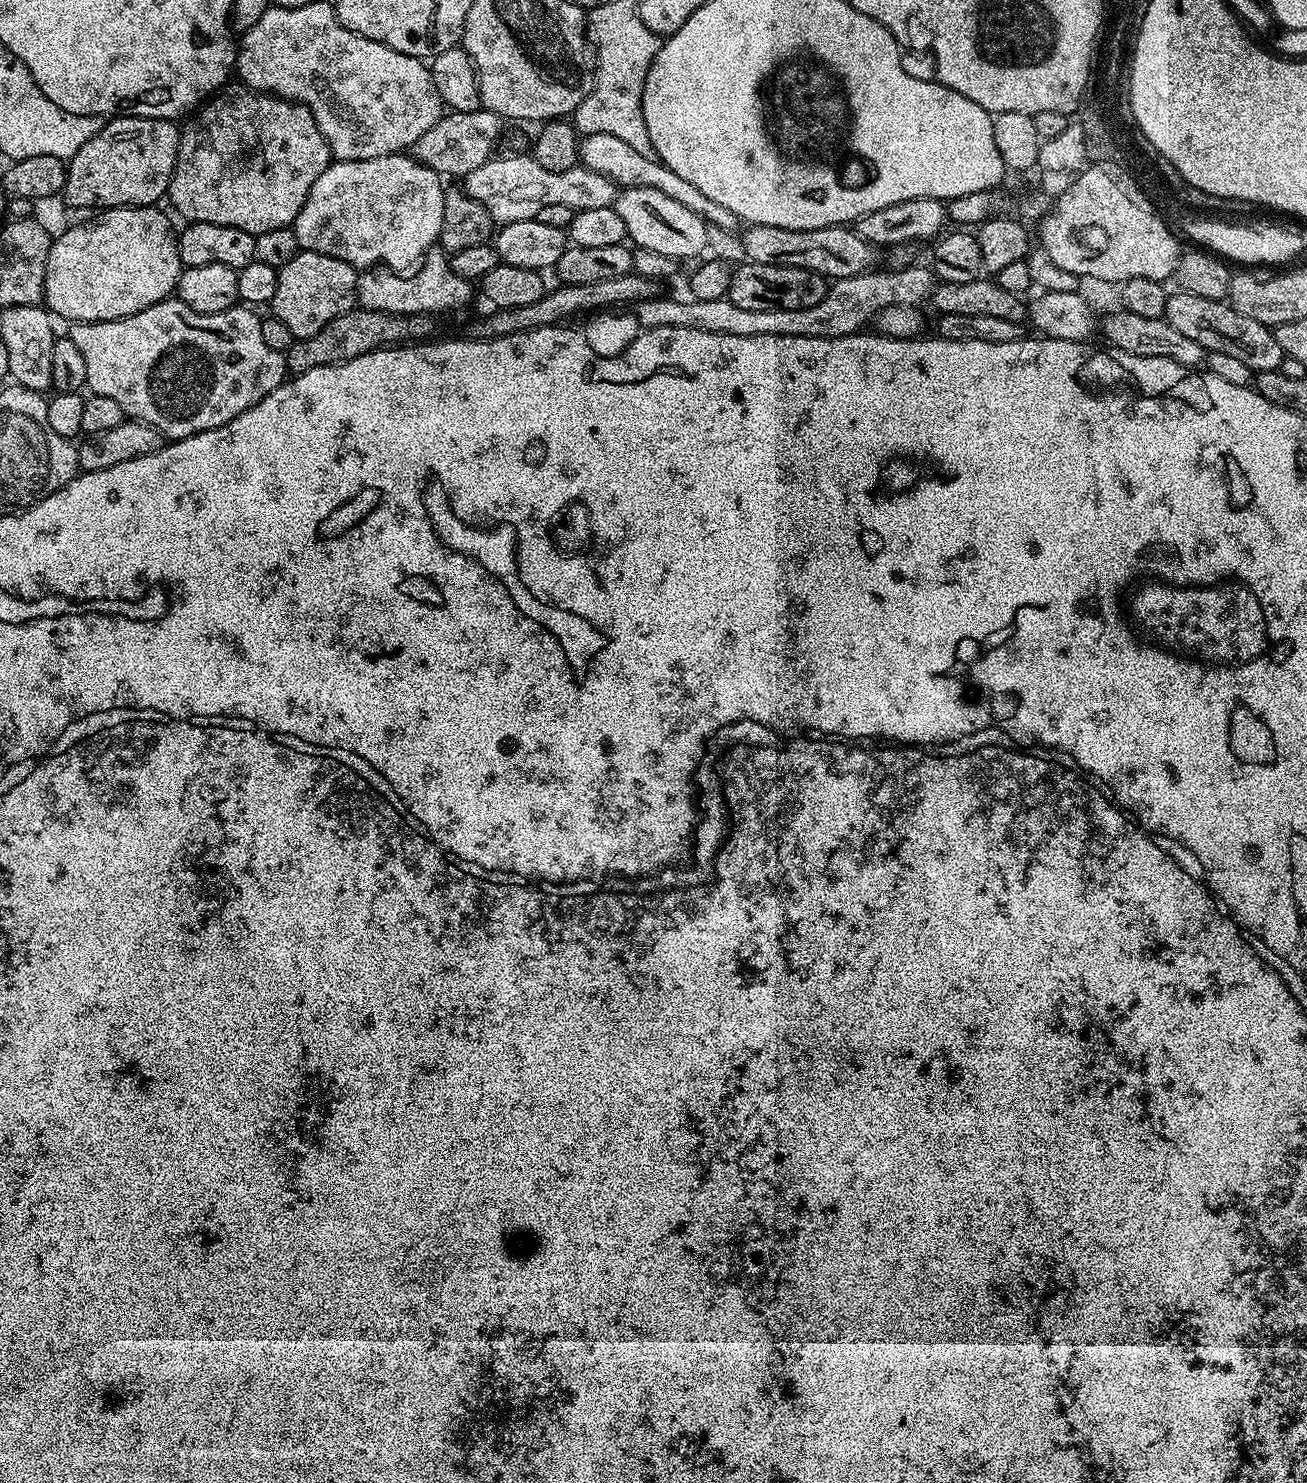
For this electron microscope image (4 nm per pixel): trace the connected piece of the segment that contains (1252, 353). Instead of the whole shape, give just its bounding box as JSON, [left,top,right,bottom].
[1163,290,1286,374]

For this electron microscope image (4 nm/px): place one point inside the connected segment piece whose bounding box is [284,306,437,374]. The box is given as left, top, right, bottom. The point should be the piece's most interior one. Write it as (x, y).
(361, 330)

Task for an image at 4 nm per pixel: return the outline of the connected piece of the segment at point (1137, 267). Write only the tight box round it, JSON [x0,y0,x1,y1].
[1038,166,1182,286]

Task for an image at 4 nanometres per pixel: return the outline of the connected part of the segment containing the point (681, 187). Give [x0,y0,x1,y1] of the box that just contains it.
[579,134,742,233]

